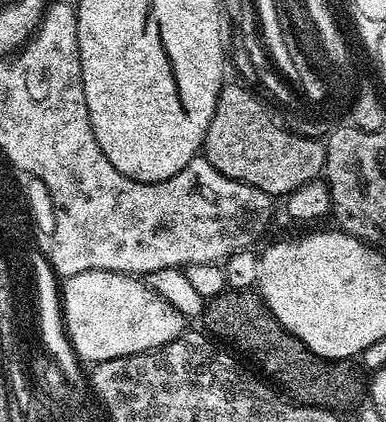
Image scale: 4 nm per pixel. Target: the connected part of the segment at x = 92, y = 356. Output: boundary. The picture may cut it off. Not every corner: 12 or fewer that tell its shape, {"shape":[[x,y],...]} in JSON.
{"shape":[[143,278],[62,283],[72,348],[88,365],[152,351],[185,316]]}

